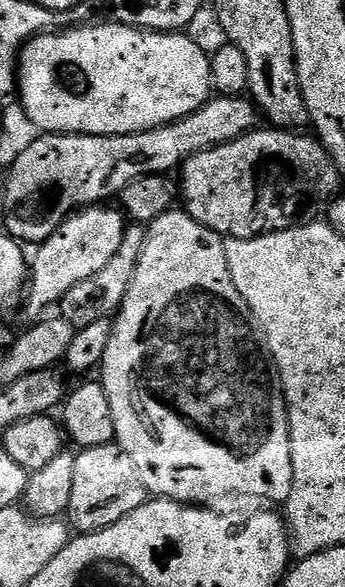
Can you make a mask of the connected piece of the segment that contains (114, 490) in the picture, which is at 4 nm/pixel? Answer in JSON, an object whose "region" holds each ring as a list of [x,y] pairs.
{"region":[[[113,442],[85,448],[76,452],[74,486],[66,520],[77,533],[97,532],[106,526],[114,526],[114,522],[138,510],[138,506],[145,504],[149,496],[142,478],[138,478],[138,469],[130,459],[130,454],[126,454],[119,444]]]}

